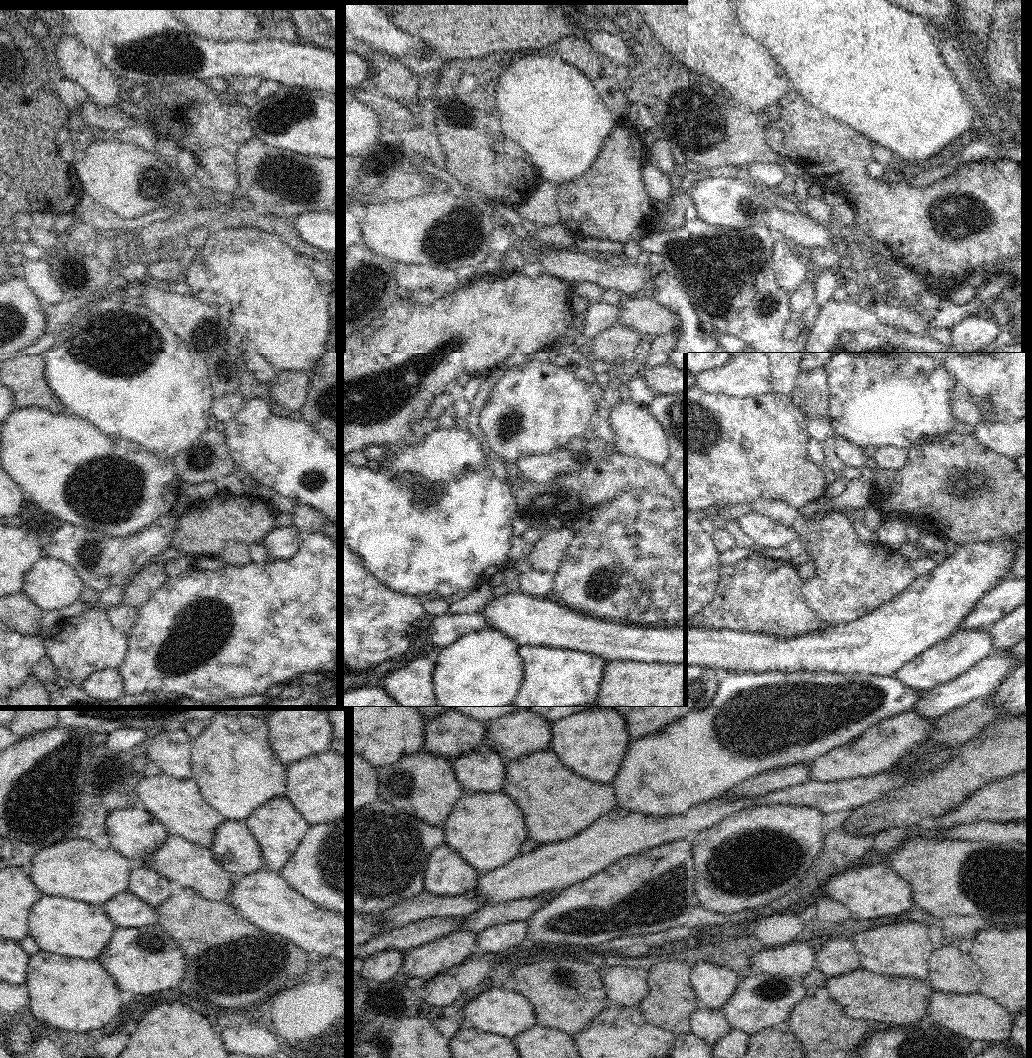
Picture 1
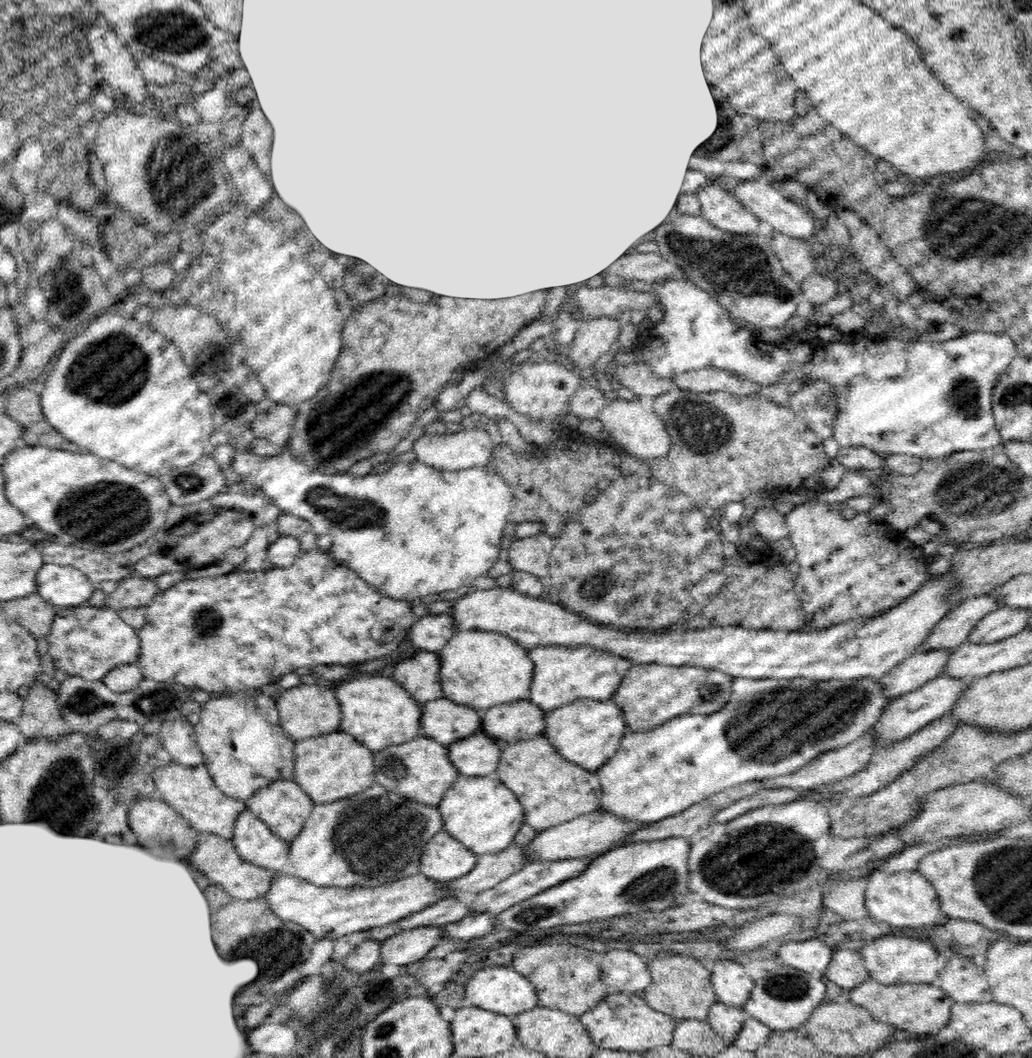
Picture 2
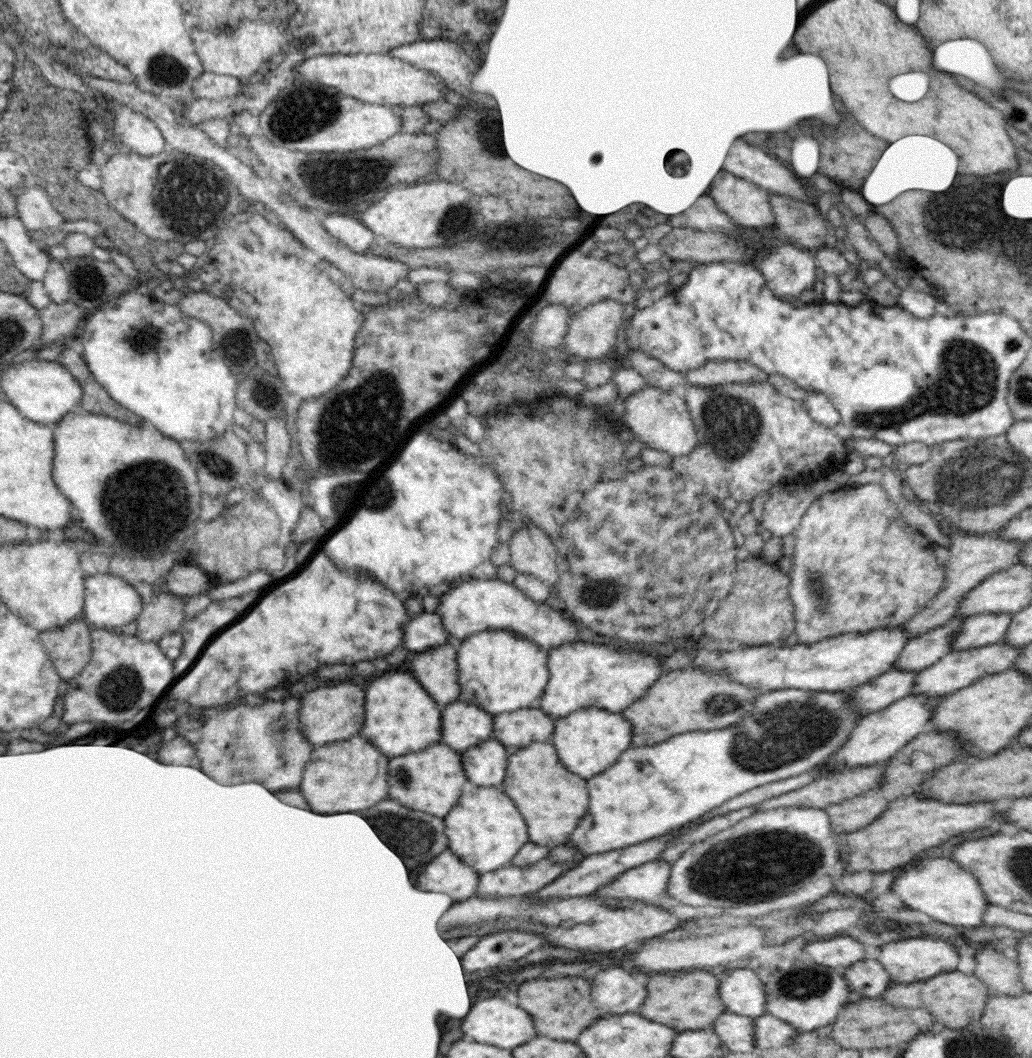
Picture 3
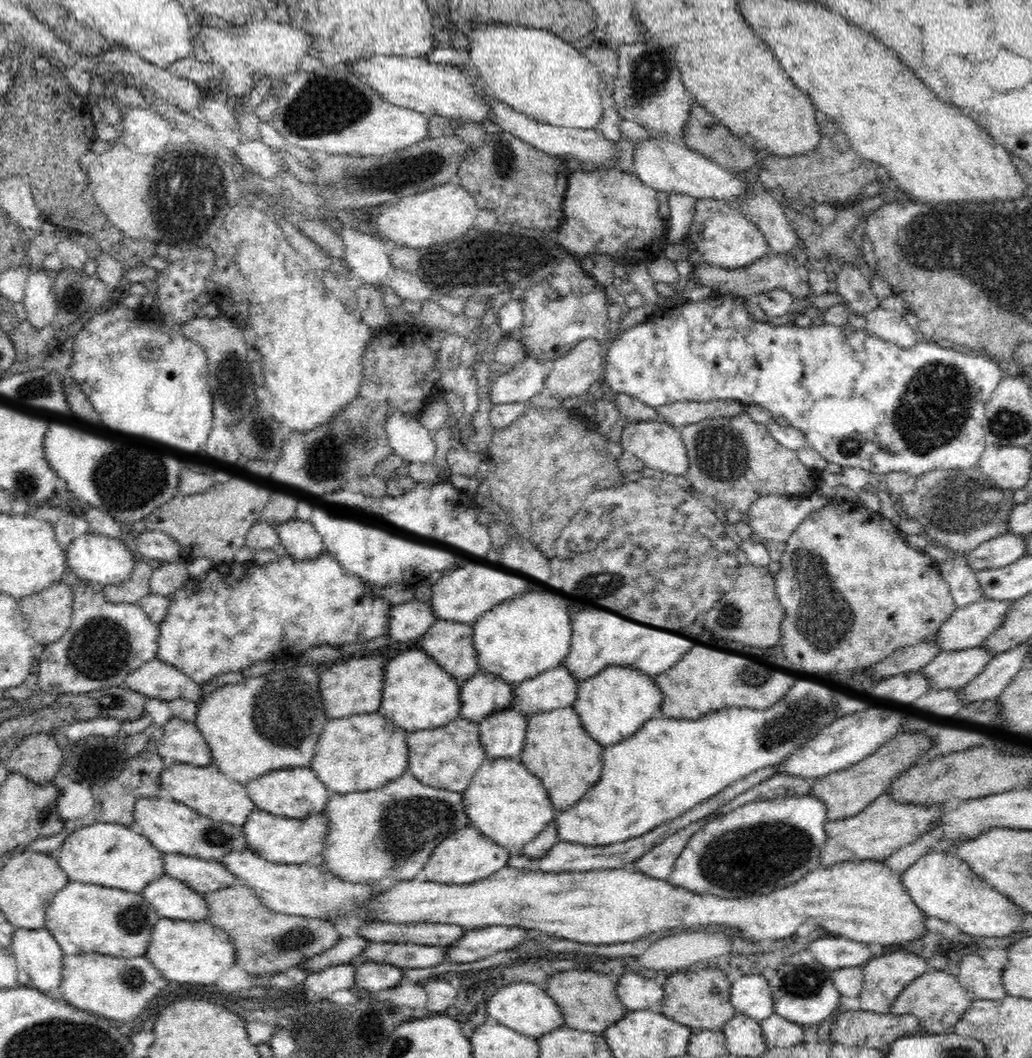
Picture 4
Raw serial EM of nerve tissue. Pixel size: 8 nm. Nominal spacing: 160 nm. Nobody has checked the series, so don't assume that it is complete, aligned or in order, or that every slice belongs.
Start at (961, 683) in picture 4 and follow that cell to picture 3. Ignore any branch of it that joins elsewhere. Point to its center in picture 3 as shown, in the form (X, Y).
(983, 630)

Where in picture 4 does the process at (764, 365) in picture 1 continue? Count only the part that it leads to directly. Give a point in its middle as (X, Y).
(683, 413)

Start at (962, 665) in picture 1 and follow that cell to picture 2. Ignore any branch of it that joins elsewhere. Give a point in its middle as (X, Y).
(922, 666)

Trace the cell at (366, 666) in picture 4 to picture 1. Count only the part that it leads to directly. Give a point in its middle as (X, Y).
(296, 732)

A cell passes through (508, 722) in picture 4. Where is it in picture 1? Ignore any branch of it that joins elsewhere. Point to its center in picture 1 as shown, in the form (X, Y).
(482, 770)

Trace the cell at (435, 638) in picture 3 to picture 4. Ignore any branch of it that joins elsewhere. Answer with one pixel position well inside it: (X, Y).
(410, 620)

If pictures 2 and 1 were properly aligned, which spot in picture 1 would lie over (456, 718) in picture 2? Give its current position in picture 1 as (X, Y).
(473, 723)

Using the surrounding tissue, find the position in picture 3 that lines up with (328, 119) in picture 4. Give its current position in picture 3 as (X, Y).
(319, 122)

